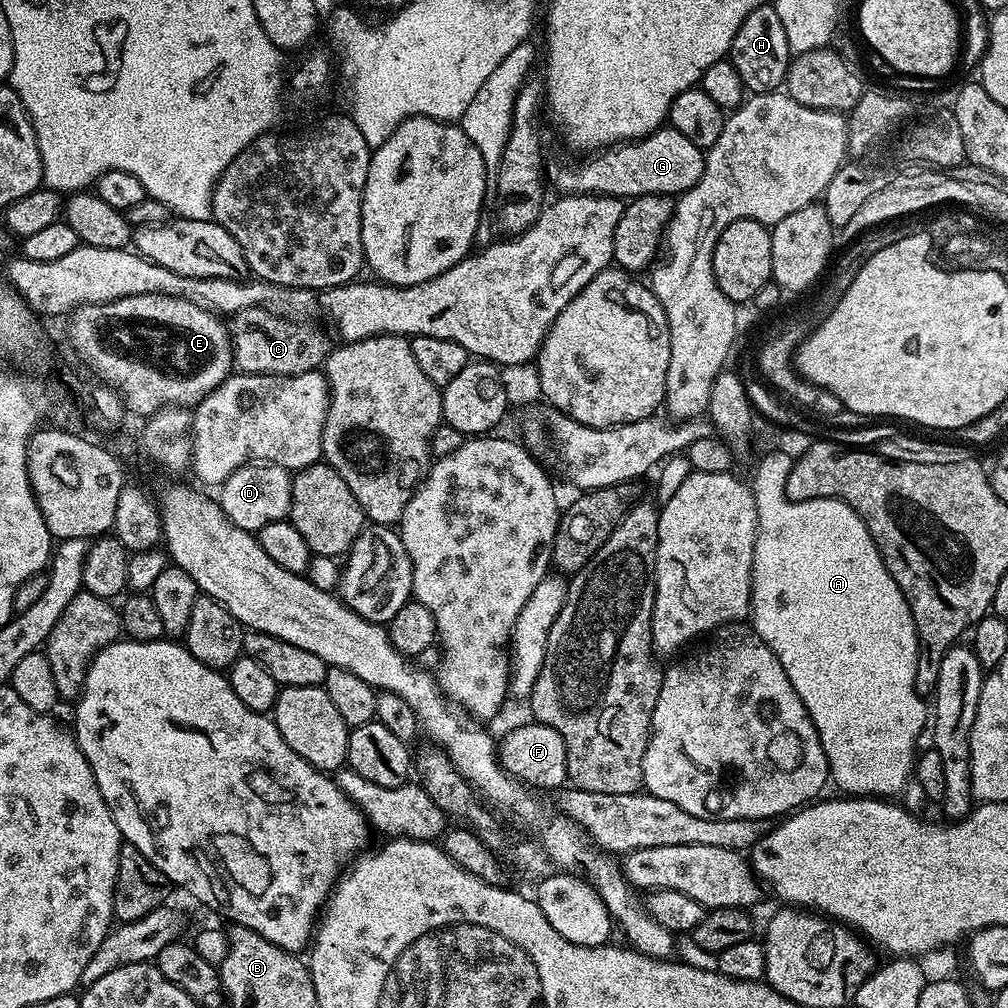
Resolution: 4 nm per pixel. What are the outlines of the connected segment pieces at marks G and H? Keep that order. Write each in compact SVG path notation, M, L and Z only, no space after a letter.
M661 126L641 140L630 140L589 155L585 164L564 164L552 180L560 194L597 196L671 196L690 190L704 173L705 149L694 146L686 134L671 126Z
M771 3L758 6L758 10L750 10L750 14L746 14L742 26L738 26L738 34L734 34L730 53L738 78L742 78L745 89L752 94L777 91L785 83L793 56L778 10Z

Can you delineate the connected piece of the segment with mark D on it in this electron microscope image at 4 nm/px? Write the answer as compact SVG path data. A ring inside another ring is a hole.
M267 462L243 464L219 485L218 503L226 518L234 522L234 526L242 526L242 530L258 534L262 526L270 526L270 522L278 522L287 517L292 501L292 478L293 473L281 464Z

